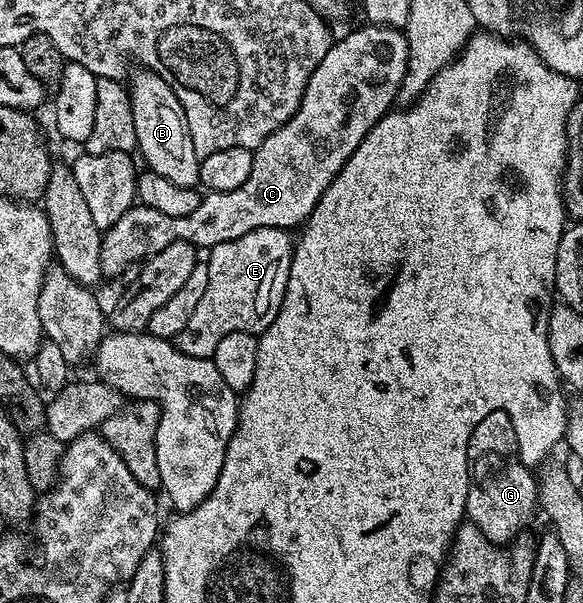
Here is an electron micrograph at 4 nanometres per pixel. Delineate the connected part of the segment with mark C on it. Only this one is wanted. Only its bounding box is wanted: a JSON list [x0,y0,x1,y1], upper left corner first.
[100,23,408,278]

